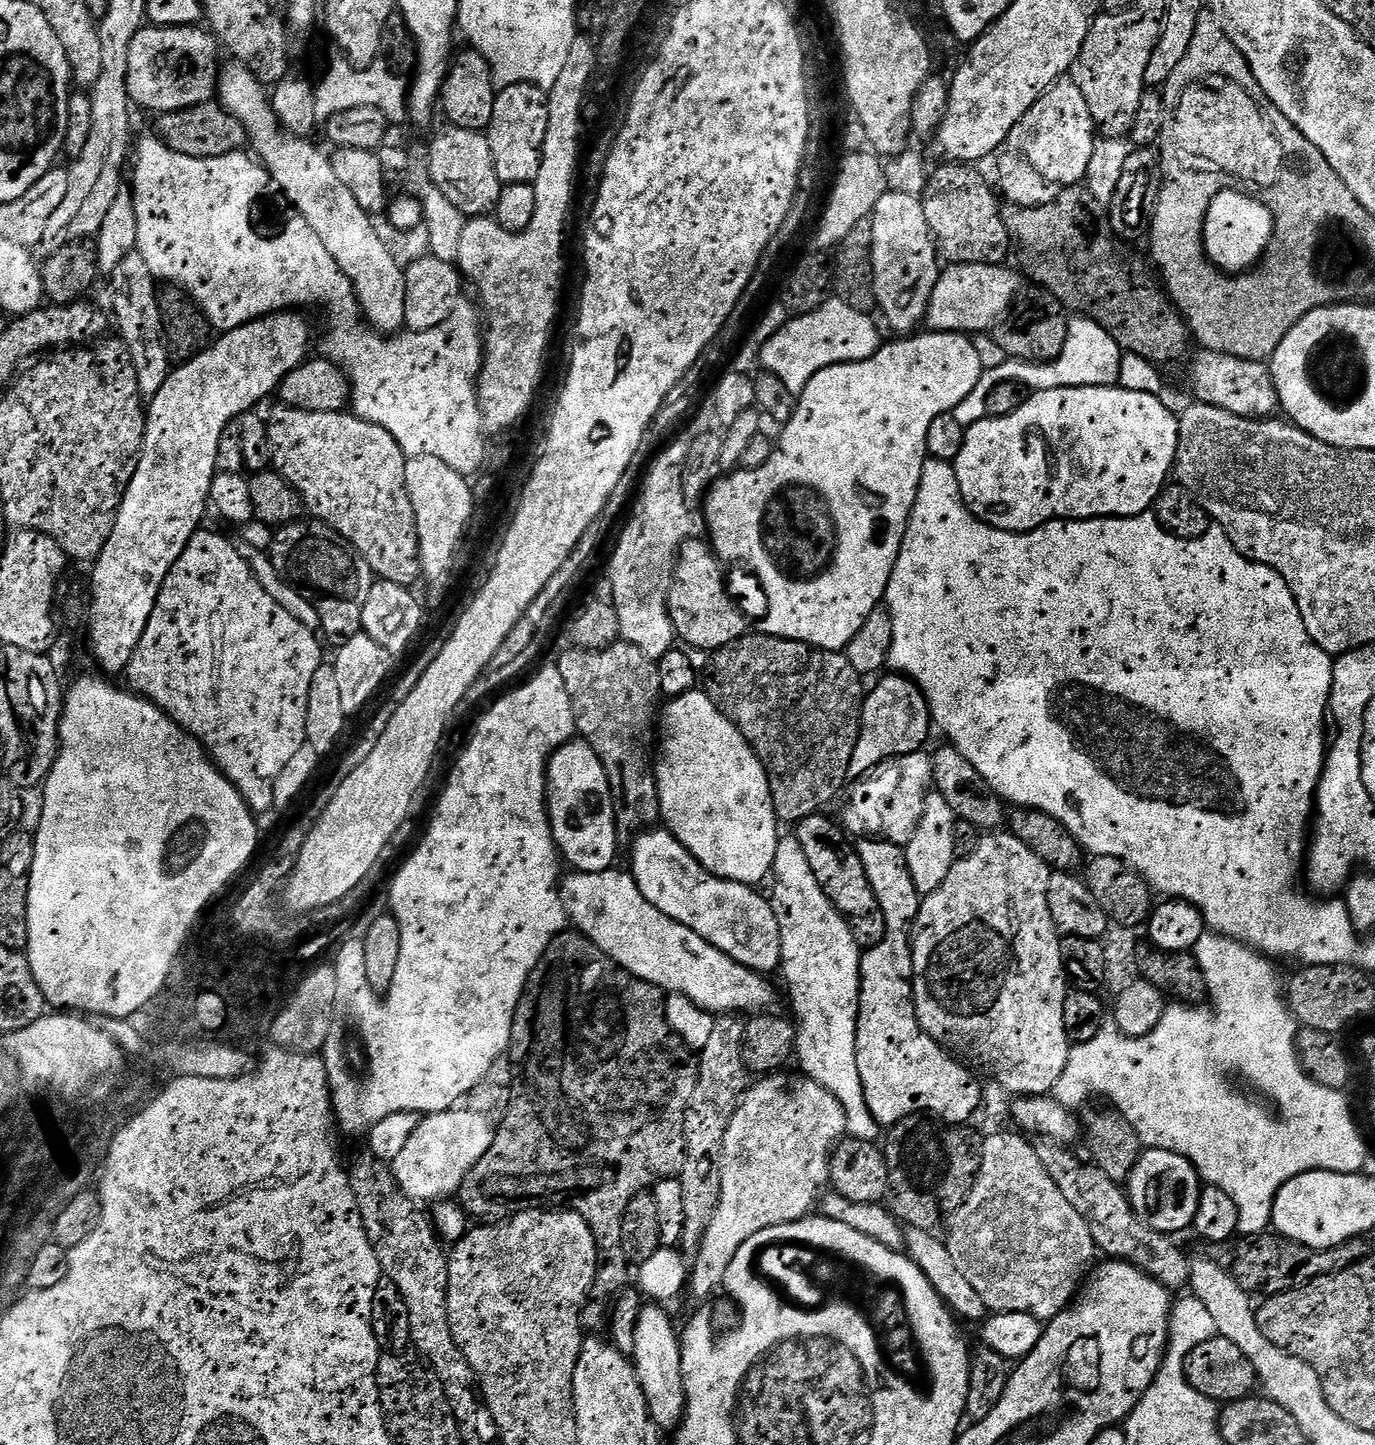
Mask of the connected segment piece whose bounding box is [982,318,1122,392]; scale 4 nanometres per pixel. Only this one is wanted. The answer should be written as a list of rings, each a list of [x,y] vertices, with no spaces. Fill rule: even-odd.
[[[1072,318],[1068,320],[1066,342],[1056,359],[1047,362],[1005,359],[1005,364],[983,373],[982,384],[989,389],[1002,382],[1015,382],[1032,392],[1055,388],[1107,388],[1119,381],[1116,379],[1120,376],[1120,356],[1122,349],[1118,342],[1101,324],[1087,318]]]

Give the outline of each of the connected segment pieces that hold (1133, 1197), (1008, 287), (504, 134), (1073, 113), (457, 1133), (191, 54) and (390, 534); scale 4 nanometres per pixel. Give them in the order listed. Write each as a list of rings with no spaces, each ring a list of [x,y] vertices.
[[[1157,1148],[1141,1151],[1138,1162],[1126,1181],[1126,1199],[1140,1223],[1145,1228],[1165,1234],[1192,1228],[1192,1219],[1196,1217],[1200,1205],[1201,1191],[1199,1171],[1186,1157]]]
[[[948,264],[937,275],[928,303],[926,324],[934,332],[962,332],[973,334],[988,328],[1020,292],[1019,271],[1011,272],[1000,264]]]
[[[509,84],[497,91],[494,114],[486,135],[501,182],[532,182],[538,174],[543,143],[546,142],[547,104],[548,93],[539,84]]]
[[[1063,84],[1049,88],[1024,116],[1019,133],[1020,152],[1024,155],[1021,157],[1031,164],[1035,172],[1042,174],[1049,184],[1076,186],[1076,183],[1080,184],[1085,179],[1091,155],[1094,154],[1094,123],[1077,84]]]
[[[434,1112],[425,1115],[397,1156],[390,1161],[390,1171],[396,1185],[413,1202],[439,1201],[459,1193],[461,1184],[492,1144],[494,1124],[480,1112]]]
[[[200,26],[142,27],[129,44],[128,97],[131,103],[137,109],[149,108],[155,114],[209,103],[217,95],[215,47],[213,37]]]
[[[277,406],[272,412],[272,417],[266,420],[266,435],[268,438],[268,450],[272,453],[271,467],[283,476],[284,480],[291,484],[296,490],[296,495],[306,505],[313,517],[323,520],[325,524],[342,533],[348,543],[356,547],[356,551],[364,557],[364,560],[372,567],[373,573],[381,580],[389,580],[395,584],[405,586],[415,585],[416,579],[421,579],[422,573],[420,568],[420,538],[416,534],[416,515],[412,509],[412,503],[406,490],[406,466],[407,459],[404,452],[398,446],[397,442],[382,426],[378,426],[369,420],[363,420],[361,416],[353,414],[351,411],[343,410],[340,412],[314,413],[298,408]]]

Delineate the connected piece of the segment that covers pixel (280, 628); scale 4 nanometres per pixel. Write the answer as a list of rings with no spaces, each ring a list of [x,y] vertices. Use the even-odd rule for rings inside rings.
[[[198,530],[188,540],[184,551],[180,557],[172,563],[172,568],[168,571],[168,576],[164,579],[164,584],[160,587],[160,592],[156,598],[148,625],[144,628],[144,633],[140,636],[138,646],[134,650],[131,662],[126,669],[126,677],[133,689],[145,700],[151,700],[170,717],[170,719],[185,728],[187,732],[200,741],[204,746],[204,751],[214,761],[217,768],[228,777],[236,789],[240,792],[253,813],[261,814],[273,807],[272,787],[279,775],[282,774],[286,764],[297,754],[301,746],[307,743],[305,734],[305,718],[308,709],[310,683],[314,674],[323,665],[322,650],[313,629],[305,627],[300,620],[294,618],[285,608],[270,594],[266,594],[264,587],[256,581],[256,576],[252,573],[252,567],[243,558],[241,549],[232,548],[232,544],[224,536],[219,536],[216,532],[204,532]]]

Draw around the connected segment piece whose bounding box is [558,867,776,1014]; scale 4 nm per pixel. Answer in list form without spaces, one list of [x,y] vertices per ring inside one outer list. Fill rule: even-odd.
[[[610,867],[605,872],[577,872],[572,876],[565,875],[559,881],[560,899],[568,912],[569,921],[575,931],[581,932],[598,950],[602,950],[620,968],[624,968],[632,976],[653,984],[665,994],[675,994],[690,998],[697,1007],[713,1014],[760,1014],[771,1009],[772,999],[776,992],[767,975],[756,972],[752,968],[742,966],[736,960],[730,959],[722,950],[704,941],[693,928],[674,922],[662,910],[658,910],[638,890],[636,880],[631,871],[616,872]]]

